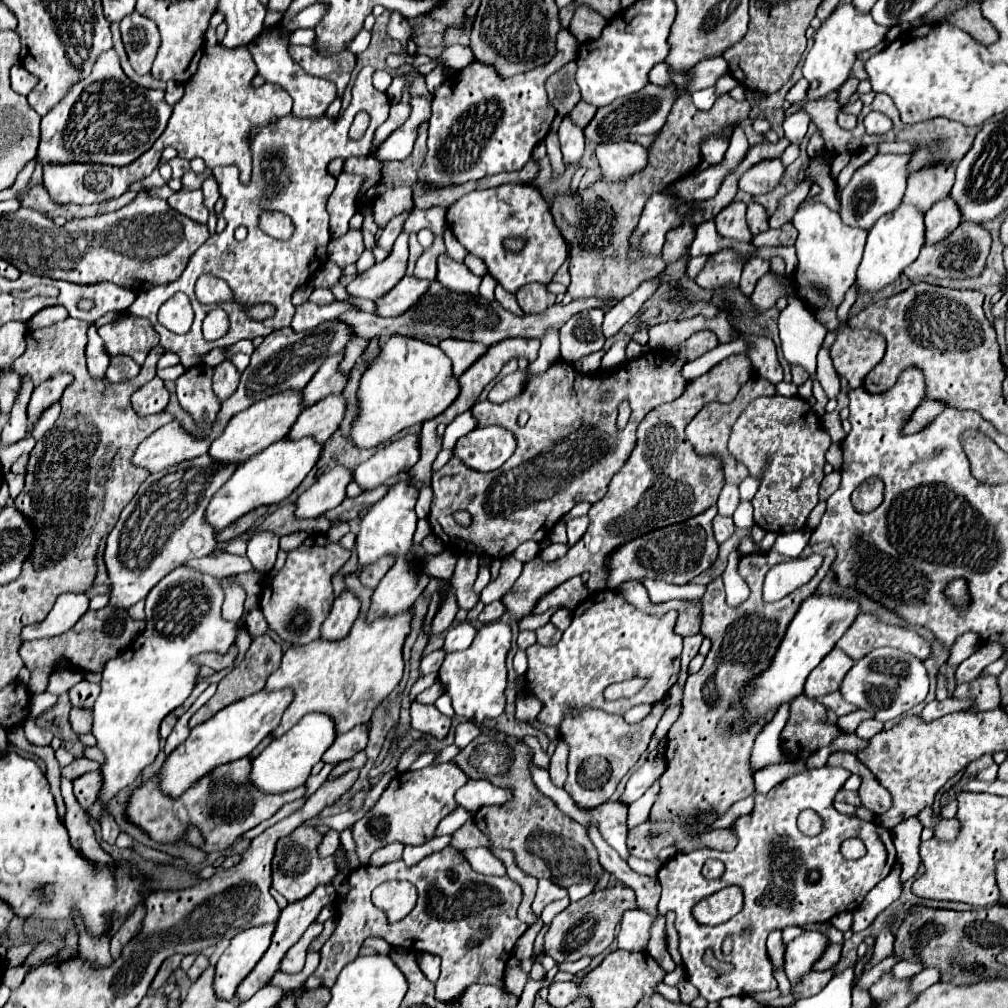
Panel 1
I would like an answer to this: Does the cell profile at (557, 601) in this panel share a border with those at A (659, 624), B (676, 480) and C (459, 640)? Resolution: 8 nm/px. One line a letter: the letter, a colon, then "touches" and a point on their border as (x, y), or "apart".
A: touches (582, 602)
B: touches (553, 589)
C: apart

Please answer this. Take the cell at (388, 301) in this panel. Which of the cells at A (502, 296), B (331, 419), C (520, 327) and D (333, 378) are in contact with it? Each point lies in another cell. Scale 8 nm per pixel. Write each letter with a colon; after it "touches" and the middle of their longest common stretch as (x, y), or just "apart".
A: apart
B: apart
C: touches (407, 309)
D: apart

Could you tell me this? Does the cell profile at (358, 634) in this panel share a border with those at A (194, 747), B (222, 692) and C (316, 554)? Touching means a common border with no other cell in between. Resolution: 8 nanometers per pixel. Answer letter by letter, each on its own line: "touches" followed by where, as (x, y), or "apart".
A: touches (285, 707)
B: touches (273, 671)
C: touches (305, 643)

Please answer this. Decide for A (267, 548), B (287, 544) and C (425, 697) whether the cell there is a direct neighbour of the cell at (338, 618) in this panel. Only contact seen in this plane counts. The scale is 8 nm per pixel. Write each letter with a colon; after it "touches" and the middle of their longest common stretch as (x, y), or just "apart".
A: apart
B: apart
C: apart

